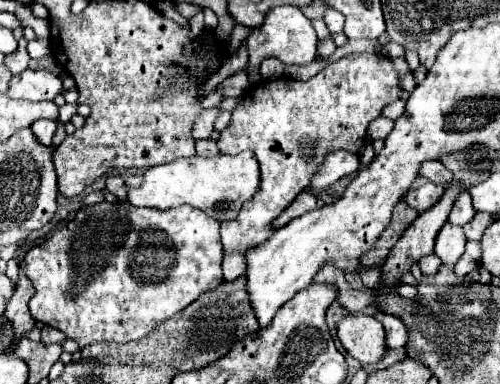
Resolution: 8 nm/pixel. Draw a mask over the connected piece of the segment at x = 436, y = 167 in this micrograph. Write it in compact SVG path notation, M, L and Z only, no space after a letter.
M425 162L421 166L421 176L425 176L427 180L435 184L443 184L443 186L453 180L453 174L441 162Z

